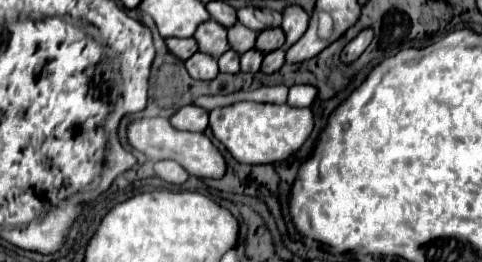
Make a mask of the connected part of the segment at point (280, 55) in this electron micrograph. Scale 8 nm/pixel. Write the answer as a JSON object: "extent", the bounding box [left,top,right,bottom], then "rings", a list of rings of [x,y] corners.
{"extent":[261,48,285,74],"rings":[[[279,48],[279,50],[271,52],[271,54],[265,54],[261,72],[265,72],[265,74],[273,74],[273,72],[281,70],[283,64],[285,64],[285,48]]]}

